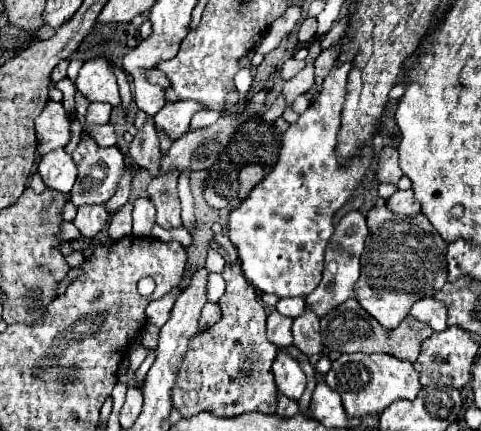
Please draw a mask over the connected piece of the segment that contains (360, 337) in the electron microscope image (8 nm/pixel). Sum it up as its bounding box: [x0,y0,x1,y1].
[322,299,432,363]

